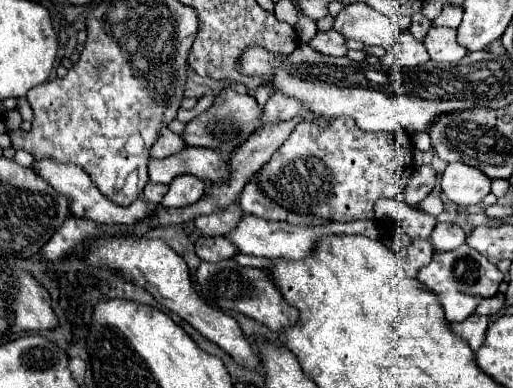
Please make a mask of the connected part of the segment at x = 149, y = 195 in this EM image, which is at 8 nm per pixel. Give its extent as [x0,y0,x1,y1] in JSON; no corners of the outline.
[143,183,167,205]

